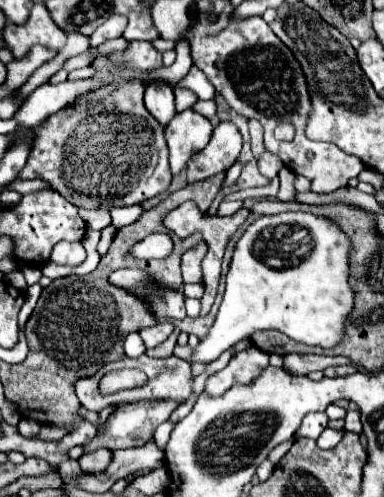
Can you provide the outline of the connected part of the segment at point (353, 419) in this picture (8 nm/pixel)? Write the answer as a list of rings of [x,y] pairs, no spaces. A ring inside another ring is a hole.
[[[348,411],[346,415],[346,427],[348,431],[354,431],[354,433],[362,433],[362,423],[360,423],[360,413],[358,411]]]

